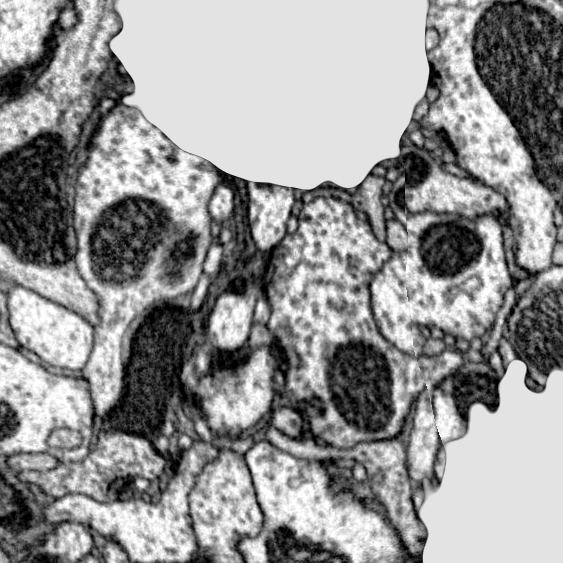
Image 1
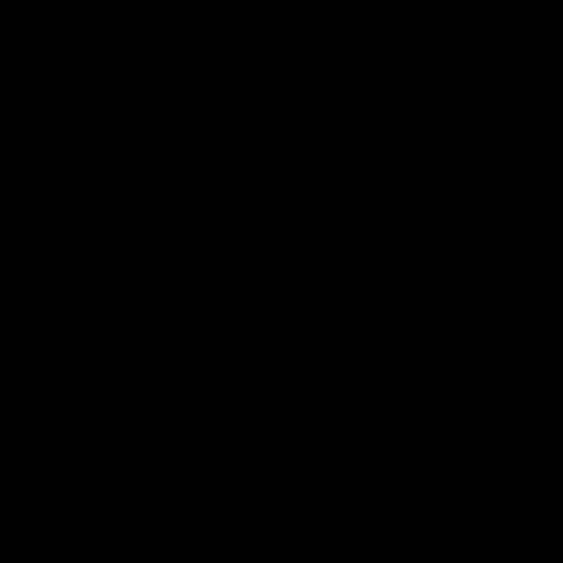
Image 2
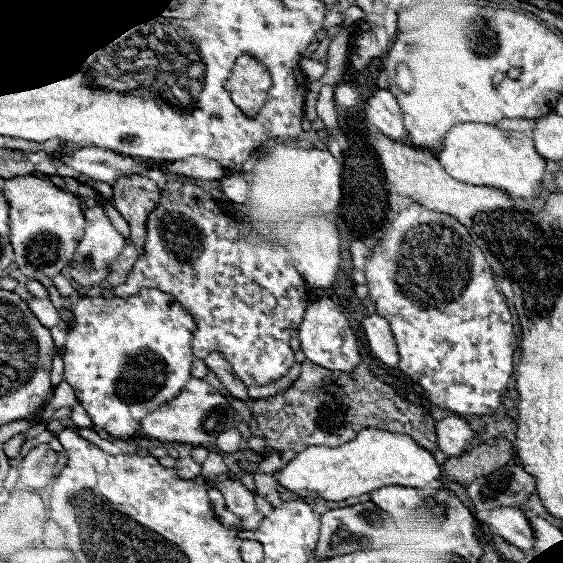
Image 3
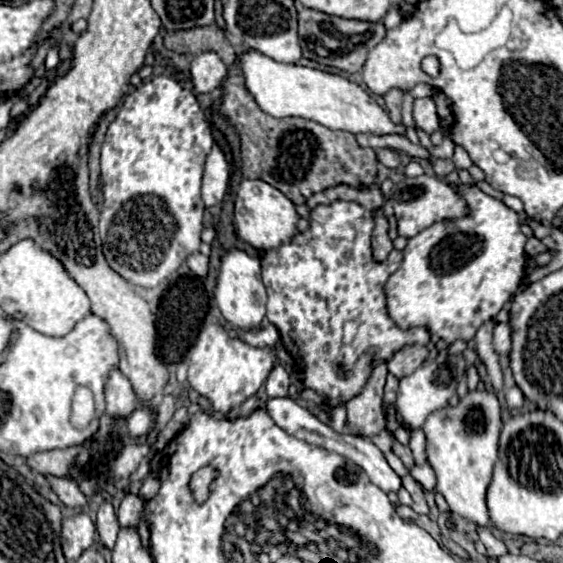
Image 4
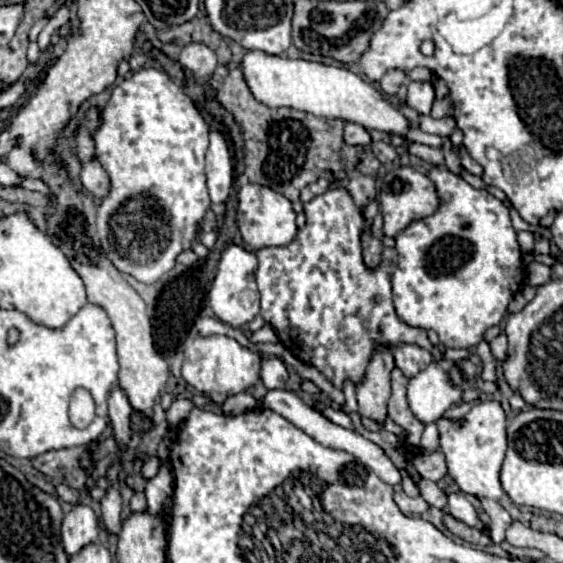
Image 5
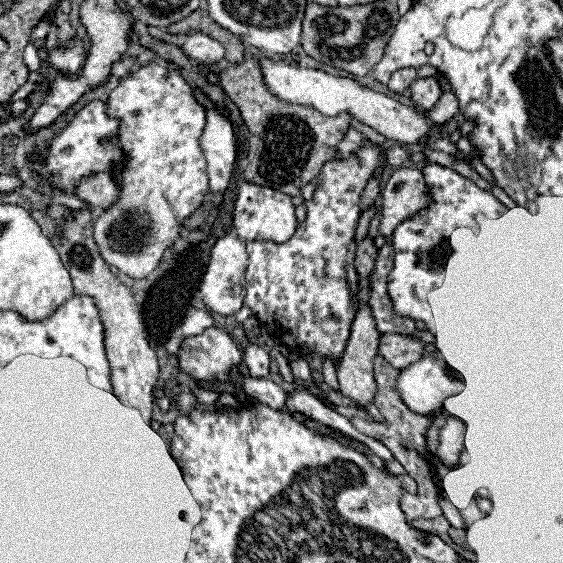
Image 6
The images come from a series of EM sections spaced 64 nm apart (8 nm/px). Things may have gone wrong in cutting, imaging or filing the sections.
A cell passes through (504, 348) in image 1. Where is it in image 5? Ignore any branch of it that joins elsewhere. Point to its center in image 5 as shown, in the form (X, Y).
(498, 347)

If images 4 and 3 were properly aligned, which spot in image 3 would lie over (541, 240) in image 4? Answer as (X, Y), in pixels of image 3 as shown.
(71, 425)

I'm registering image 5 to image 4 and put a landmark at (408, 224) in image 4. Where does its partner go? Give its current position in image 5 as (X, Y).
(398, 221)

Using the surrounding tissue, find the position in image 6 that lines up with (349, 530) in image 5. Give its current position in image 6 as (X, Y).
(357, 529)

